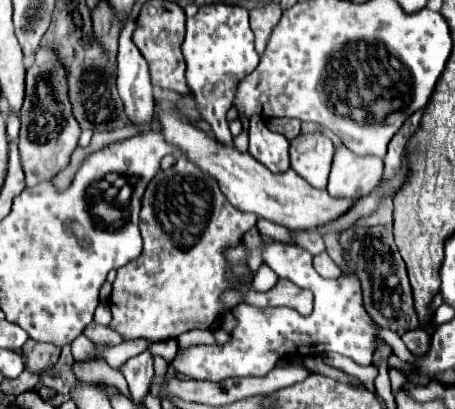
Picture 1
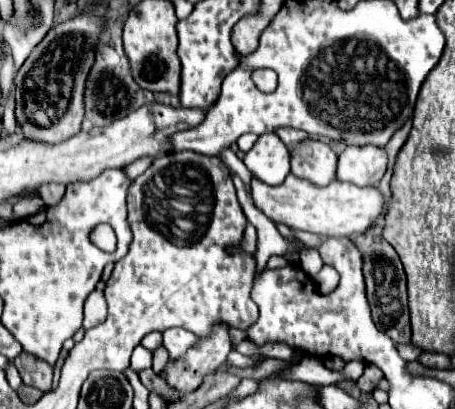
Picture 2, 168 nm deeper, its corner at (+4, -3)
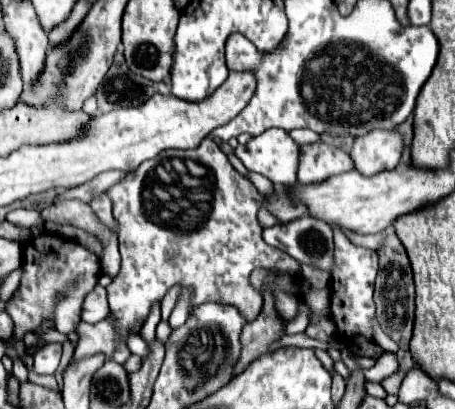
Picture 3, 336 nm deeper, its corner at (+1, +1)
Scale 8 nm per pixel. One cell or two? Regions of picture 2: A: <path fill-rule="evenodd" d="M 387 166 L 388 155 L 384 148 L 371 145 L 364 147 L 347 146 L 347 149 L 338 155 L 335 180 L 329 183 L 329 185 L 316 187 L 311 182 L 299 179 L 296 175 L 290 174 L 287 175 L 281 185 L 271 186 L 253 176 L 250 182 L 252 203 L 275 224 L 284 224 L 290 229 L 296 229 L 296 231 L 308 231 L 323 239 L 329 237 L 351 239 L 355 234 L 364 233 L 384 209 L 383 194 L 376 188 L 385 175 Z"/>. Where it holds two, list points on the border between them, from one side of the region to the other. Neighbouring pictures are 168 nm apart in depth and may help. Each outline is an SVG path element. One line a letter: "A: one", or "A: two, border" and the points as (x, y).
A: two, border (335, 180), (351, 182), (356, 186), (373, 186), (375, 188)

